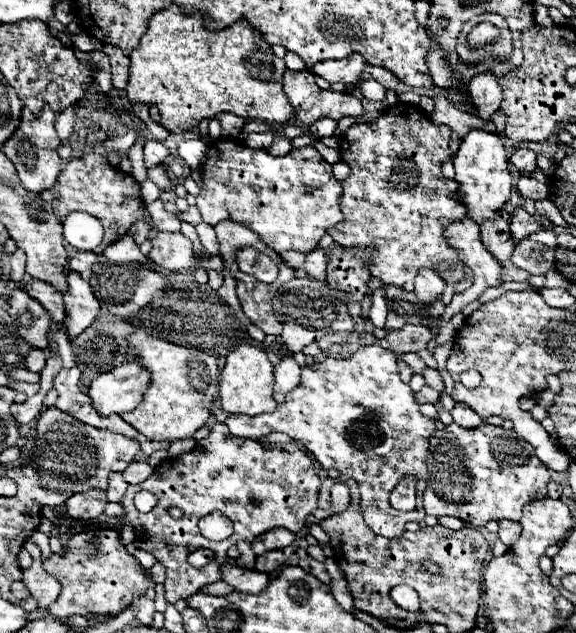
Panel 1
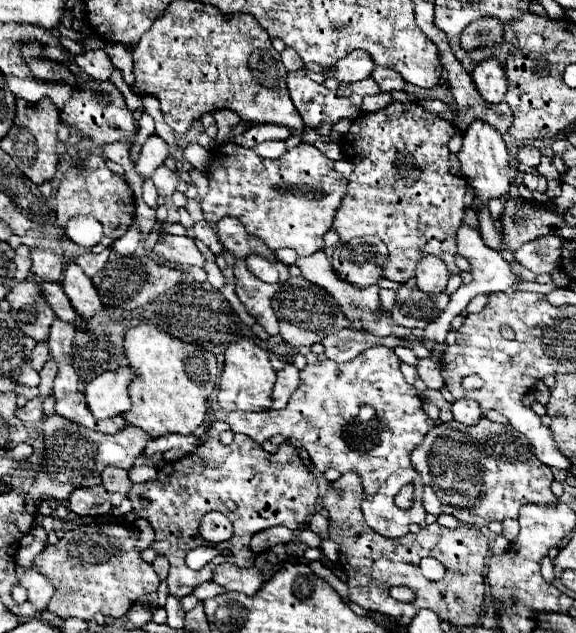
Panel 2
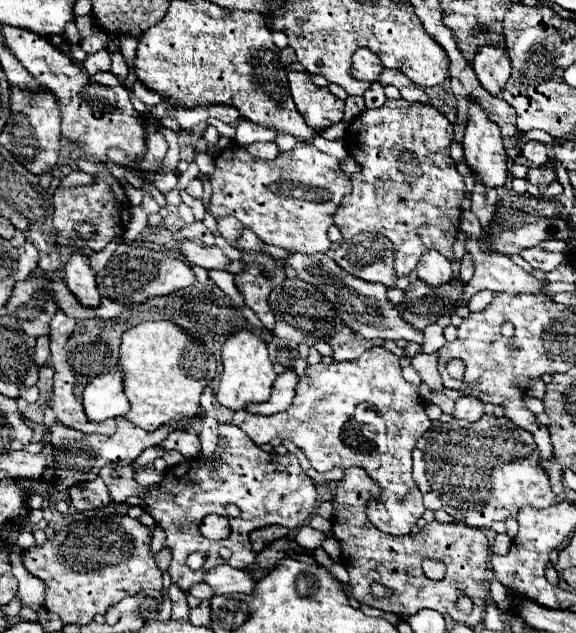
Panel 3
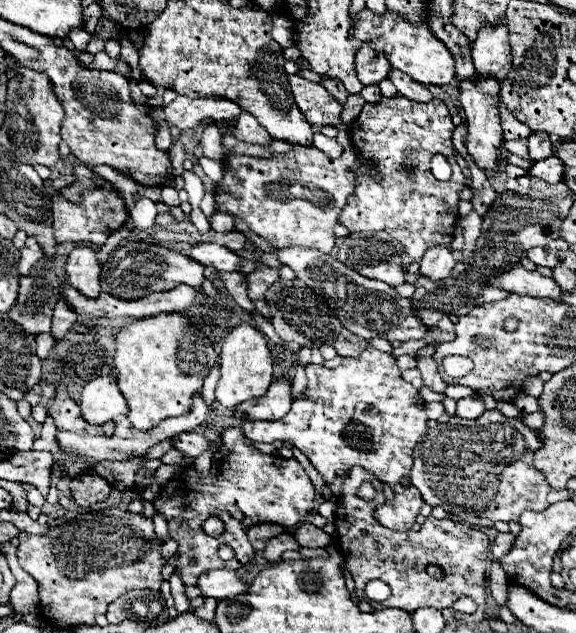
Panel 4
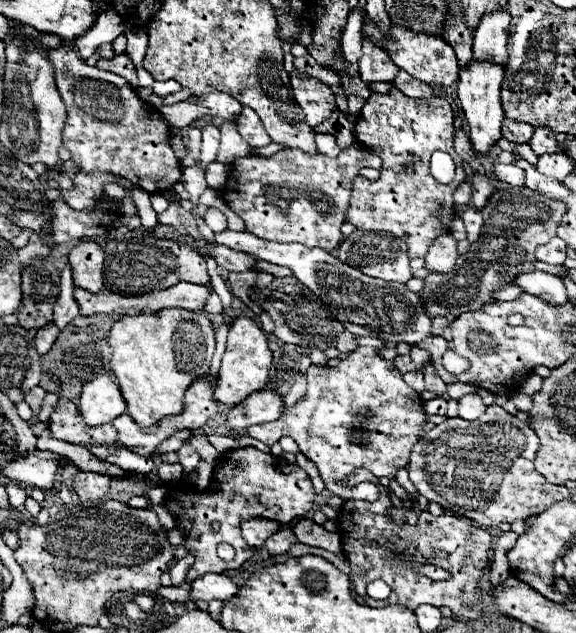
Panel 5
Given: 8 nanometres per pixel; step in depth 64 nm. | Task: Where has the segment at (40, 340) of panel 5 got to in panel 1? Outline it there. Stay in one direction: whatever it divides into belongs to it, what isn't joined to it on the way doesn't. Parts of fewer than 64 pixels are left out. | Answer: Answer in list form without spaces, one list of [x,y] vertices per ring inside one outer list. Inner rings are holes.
[[[30,350],[24,358],[24,368],[30,372],[40,372],[46,364],[46,354],[44,350]]]

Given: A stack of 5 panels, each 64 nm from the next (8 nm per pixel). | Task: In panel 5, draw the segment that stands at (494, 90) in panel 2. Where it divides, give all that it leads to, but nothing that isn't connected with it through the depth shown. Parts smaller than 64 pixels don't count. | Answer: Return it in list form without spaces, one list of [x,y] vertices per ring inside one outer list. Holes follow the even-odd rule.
[[[496,10],[496,14],[484,14],[480,26],[474,32],[474,60],[488,60],[506,68],[508,34],[510,18],[506,10]]]

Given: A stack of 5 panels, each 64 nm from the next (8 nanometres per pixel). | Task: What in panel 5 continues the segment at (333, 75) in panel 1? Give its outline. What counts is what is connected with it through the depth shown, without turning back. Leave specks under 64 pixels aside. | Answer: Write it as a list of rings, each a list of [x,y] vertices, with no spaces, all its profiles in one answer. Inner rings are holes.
[[[370,40],[362,42],[362,58],[358,60],[358,72],[360,78],[370,84],[370,82],[392,82],[400,68],[380,50],[374,46]]]

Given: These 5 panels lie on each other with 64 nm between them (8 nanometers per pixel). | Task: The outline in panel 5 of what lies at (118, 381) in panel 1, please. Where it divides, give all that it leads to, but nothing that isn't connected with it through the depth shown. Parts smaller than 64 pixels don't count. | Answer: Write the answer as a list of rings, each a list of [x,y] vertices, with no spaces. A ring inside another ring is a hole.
[[[96,376],[80,396],[80,414],[88,426],[102,426],[126,412],[118,384],[108,376]]]

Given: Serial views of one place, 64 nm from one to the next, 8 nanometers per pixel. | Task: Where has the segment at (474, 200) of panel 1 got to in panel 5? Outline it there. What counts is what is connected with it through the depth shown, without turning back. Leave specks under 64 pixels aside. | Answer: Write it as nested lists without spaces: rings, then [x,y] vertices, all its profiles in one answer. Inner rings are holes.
[[[472,62],[472,66],[468,66],[468,70],[462,70],[458,78],[458,100],[462,104],[462,110],[470,126],[470,144],[472,150],[478,152],[480,156],[486,156],[490,148],[502,138],[502,130],[500,130],[504,120],[504,110],[500,104],[502,78],[504,78],[502,66],[490,62]]]

